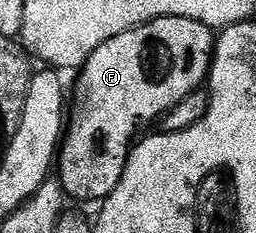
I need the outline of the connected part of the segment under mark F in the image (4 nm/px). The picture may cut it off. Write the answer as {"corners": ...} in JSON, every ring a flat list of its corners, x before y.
{"corners":[[162,17,156,19,152,23,144,23,141,27,135,27,132,31,122,33,118,37,114,37,110,41,106,41,90,58,86,60,82,70,79,72,80,84,76,87,76,112,70,115,70,122,66,127,66,134,63,136,62,142,58,148,58,182,60,188,63,189,65,196,69,200,77,199,80,203,96,203,106,200,110,197,110,193,114,193,114,189,118,185,118,181,122,181,122,173,126,169,126,161,128,153,134,146,134,140,137,138,136,131,140,131,143,127,148,127,152,122,163,120,164,116,175,109,178,104,186,97,190,97,196,91,201,90,205,86,208,73,212,69,212,52,214,50,214,31,205,23,199,23,193,19,179,19,178,17]]}

